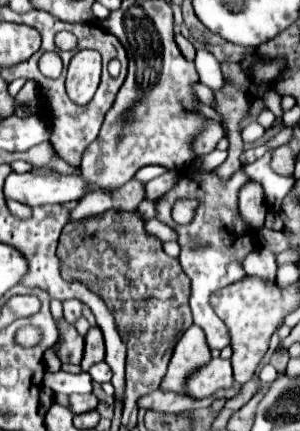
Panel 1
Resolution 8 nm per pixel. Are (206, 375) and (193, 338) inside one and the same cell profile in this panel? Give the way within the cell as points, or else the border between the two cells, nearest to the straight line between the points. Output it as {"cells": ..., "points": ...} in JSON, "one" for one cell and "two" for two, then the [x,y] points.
{"cells":"two","points":[[184,393],[184,383],[185,380],[189,377],[189,374],[192,374],[195,370],[197,370],[197,368],[204,366],[212,358]]}

